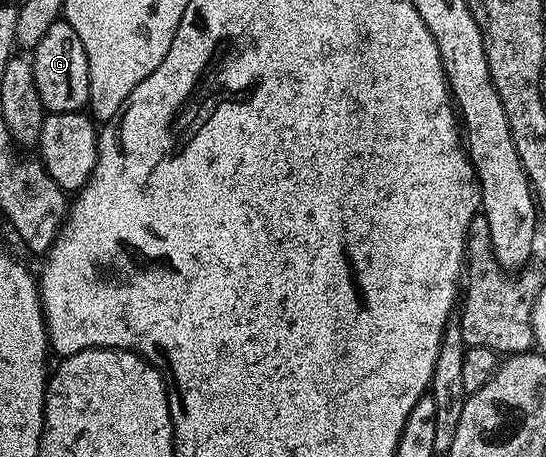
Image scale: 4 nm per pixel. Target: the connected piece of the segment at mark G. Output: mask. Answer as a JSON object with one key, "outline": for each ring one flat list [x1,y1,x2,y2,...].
{"outline":[[60,18,52,26,48,26,48,34,44,34,44,38,40,38,40,42,32,50,32,59,36,90,47,113,81,112,89,105,88,58,84,54,80,38,76,38,76,30,72,30,65,19]]}

